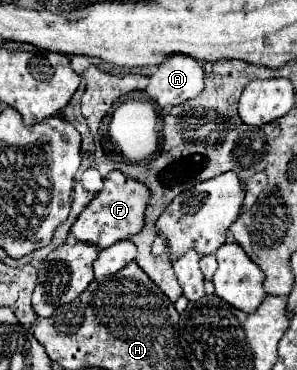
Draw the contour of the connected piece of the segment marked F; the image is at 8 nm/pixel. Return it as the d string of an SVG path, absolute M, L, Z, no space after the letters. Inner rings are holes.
M112 170L104 178L104 188L94 196L94 200L76 218L76 222L72 226L72 236L76 240L84 240L84 242L96 244L100 248L108 248L108 246L116 244L118 240L132 238L134 234L138 234L144 228L150 196L152 196L152 192L144 182L130 178L120 170Z

